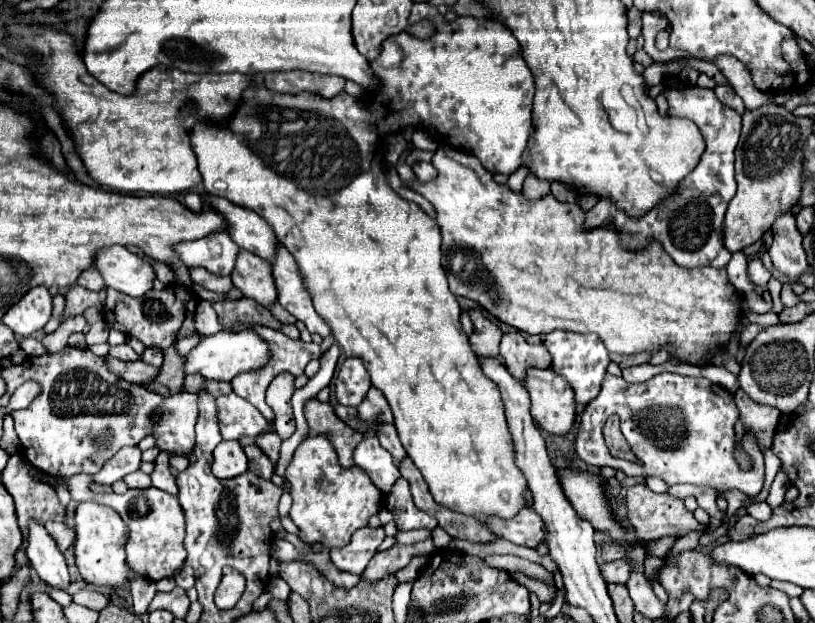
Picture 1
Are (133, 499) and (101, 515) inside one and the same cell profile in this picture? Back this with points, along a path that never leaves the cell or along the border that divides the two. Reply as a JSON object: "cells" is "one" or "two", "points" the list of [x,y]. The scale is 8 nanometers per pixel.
{"cells":"two","points":[[92,501],[113,508],[130,529],[125,551],[128,564],[137,572],[137,575]]}

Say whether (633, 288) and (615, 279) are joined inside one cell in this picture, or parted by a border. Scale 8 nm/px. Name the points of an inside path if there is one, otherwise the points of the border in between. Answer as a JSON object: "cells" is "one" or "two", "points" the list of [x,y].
{"cells":"one","points":[[624,286]]}

